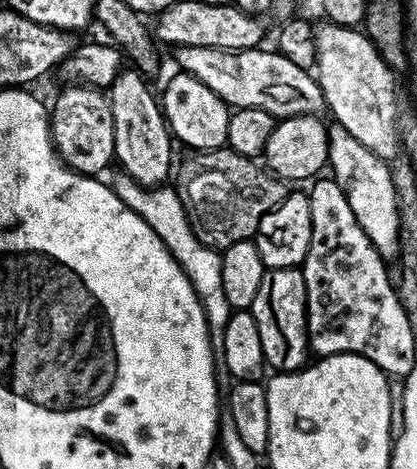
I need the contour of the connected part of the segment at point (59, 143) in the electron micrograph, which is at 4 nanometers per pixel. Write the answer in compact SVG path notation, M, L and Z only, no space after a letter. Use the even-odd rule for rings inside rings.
M69 84L66 90L54 100L49 110L49 134L53 137L53 148L57 155L64 160L70 170L76 170L78 174L90 176L104 175L109 162L114 161L115 152L115 124L111 120L111 108L108 97L100 89L80 84Z

